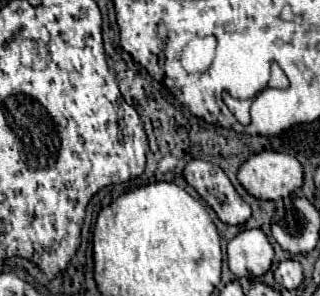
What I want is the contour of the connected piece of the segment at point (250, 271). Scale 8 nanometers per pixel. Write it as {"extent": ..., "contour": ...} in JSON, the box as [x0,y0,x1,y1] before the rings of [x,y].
{"extent":[227,228,273,276],"contour":[[[249,228],[239,232],[227,244],[227,264],[229,270],[241,276],[263,276],[273,262],[273,246],[259,228]]]}

